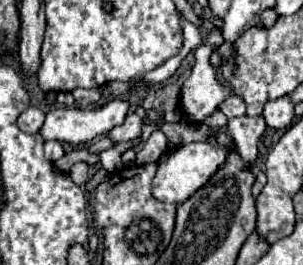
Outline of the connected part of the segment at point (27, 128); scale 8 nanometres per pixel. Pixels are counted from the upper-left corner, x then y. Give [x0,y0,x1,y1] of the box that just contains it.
[17,107,45,133]

